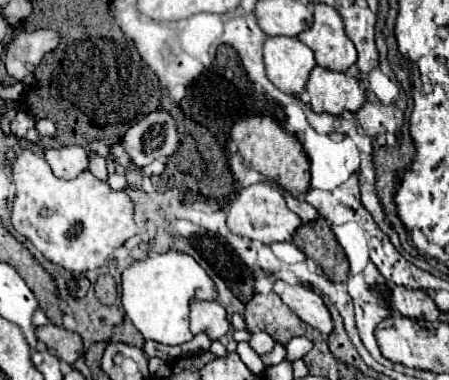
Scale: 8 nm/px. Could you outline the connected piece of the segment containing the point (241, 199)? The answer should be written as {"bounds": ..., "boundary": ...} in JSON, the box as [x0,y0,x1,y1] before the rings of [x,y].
{"bounds":[227,182,301,244],"boundary":[[[257,182],[257,184],[243,188],[239,192],[237,200],[231,204],[231,212],[227,216],[227,226],[233,234],[239,234],[239,236],[245,236],[251,240],[259,240],[263,244],[291,240],[291,236],[299,228],[299,224],[301,224],[301,218],[287,208],[277,186],[273,186],[269,182]]]}

